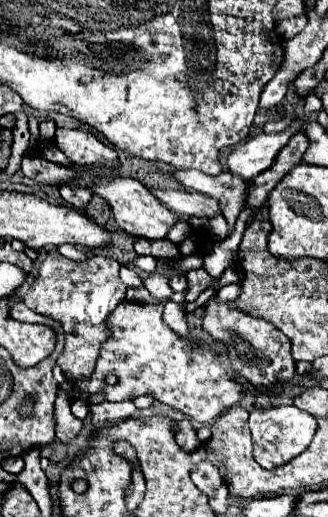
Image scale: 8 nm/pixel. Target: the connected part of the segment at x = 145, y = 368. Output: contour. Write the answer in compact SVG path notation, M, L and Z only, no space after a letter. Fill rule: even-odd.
M124 299L108 315L112 337L100 349L92 377L76 381L74 395L84 401L98 393L104 393L106 401L132 401L140 395L152 395L156 401L182 411L196 423L209 424L244 397L244 387L228 379L228 371L212 345L196 337L182 339L174 333L162 319L162 307L160 303ZM106 375L116 375L118 383L106 385Z

